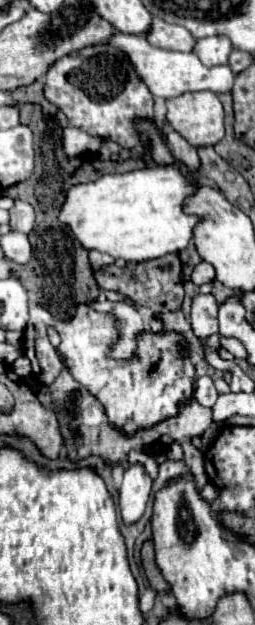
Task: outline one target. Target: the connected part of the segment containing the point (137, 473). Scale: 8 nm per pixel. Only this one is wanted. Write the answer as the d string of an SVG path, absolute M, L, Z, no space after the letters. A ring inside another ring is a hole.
M131 464L125 470L123 484L119 488L119 508L125 524L133 524L143 516L149 494L151 494L151 476L147 474L145 466Z

